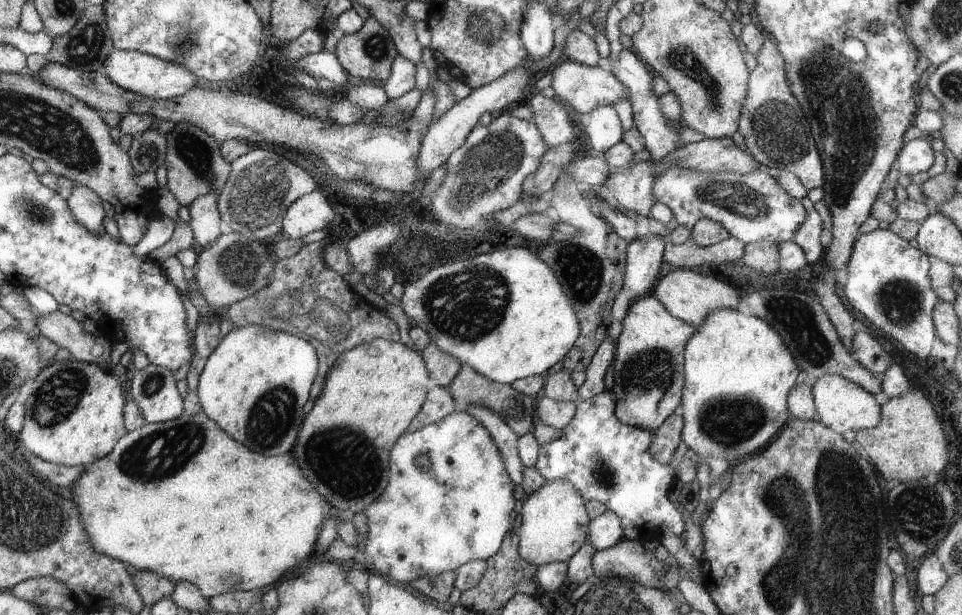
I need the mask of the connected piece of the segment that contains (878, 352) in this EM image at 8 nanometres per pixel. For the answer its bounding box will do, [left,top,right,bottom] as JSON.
[849,332,891,376]

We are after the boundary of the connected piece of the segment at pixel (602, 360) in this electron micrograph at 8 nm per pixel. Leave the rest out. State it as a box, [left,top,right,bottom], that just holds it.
[577,336,615,402]

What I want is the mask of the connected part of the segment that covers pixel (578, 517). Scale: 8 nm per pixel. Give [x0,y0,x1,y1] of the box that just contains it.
[515,480,589,568]

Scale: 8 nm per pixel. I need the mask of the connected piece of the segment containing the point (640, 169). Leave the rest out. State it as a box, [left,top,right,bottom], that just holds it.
[607,138,761,218]

